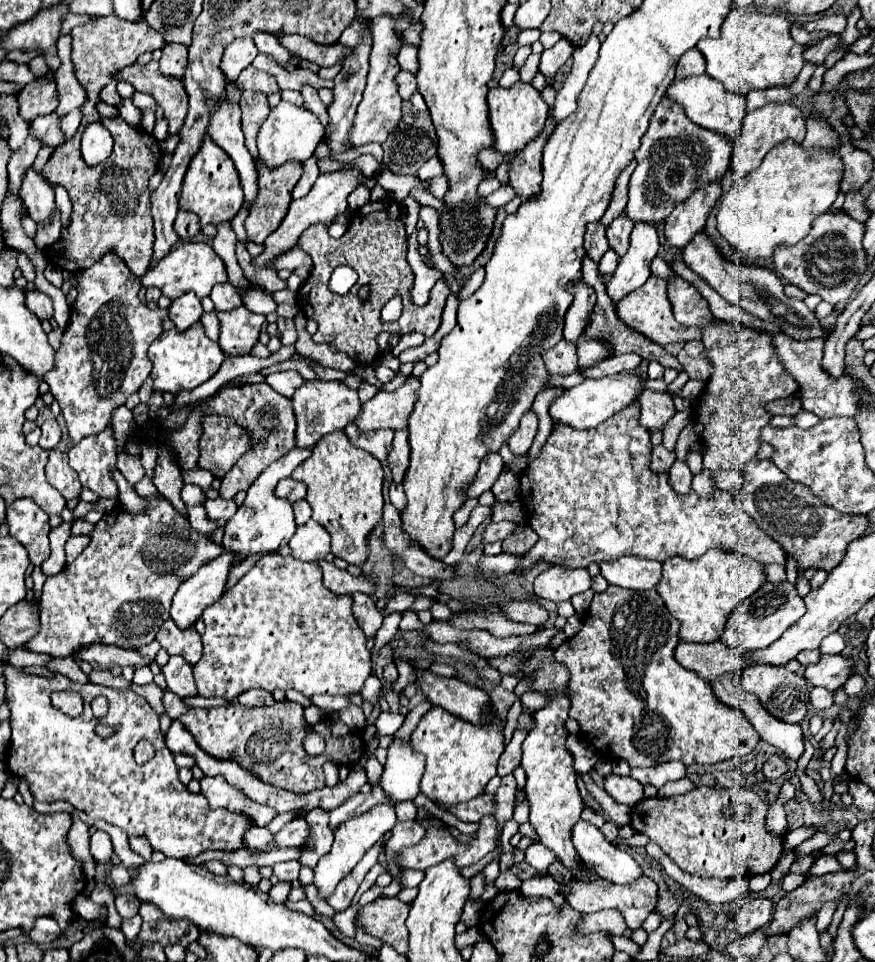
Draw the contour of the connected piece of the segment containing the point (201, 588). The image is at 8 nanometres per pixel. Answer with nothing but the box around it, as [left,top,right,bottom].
[170,552,234,630]

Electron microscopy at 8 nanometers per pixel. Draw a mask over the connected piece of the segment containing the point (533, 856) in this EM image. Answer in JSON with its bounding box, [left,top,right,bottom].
[524,842,556,870]

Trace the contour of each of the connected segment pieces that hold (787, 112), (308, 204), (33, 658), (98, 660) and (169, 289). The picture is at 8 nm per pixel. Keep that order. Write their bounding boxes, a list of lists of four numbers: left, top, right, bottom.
[[730,104,806,180],[254,166,377,268],[8,650,52,668],[74,644,152,670],[142,242,228,300]]

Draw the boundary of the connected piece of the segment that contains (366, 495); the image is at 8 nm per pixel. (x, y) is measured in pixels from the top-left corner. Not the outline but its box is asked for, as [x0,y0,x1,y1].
[292,432,382,566]

